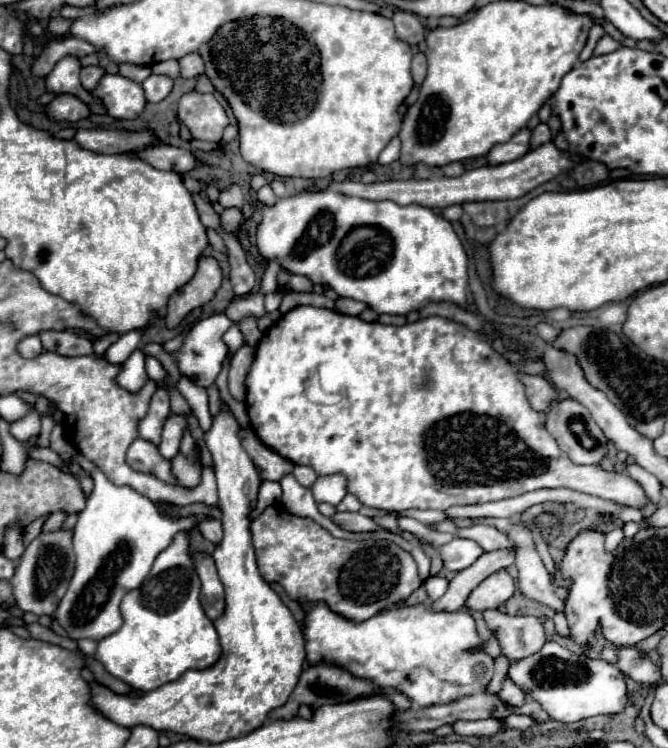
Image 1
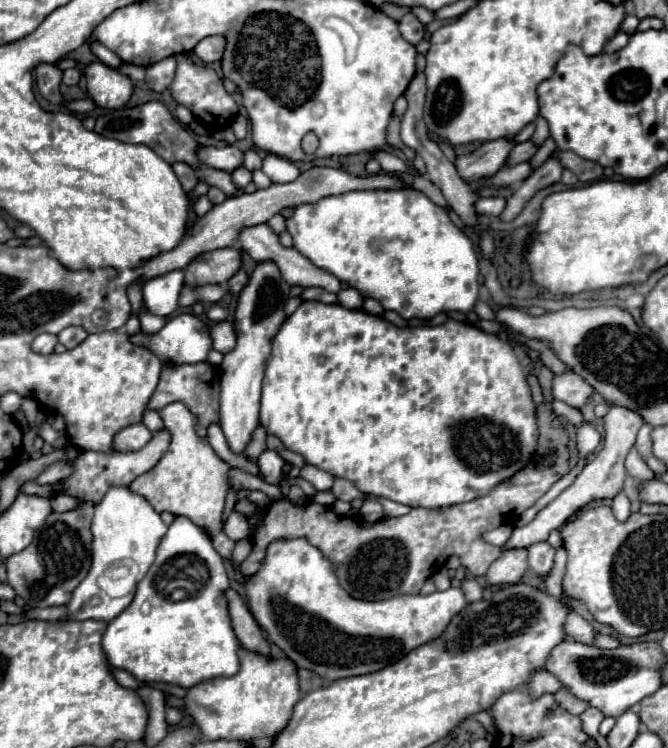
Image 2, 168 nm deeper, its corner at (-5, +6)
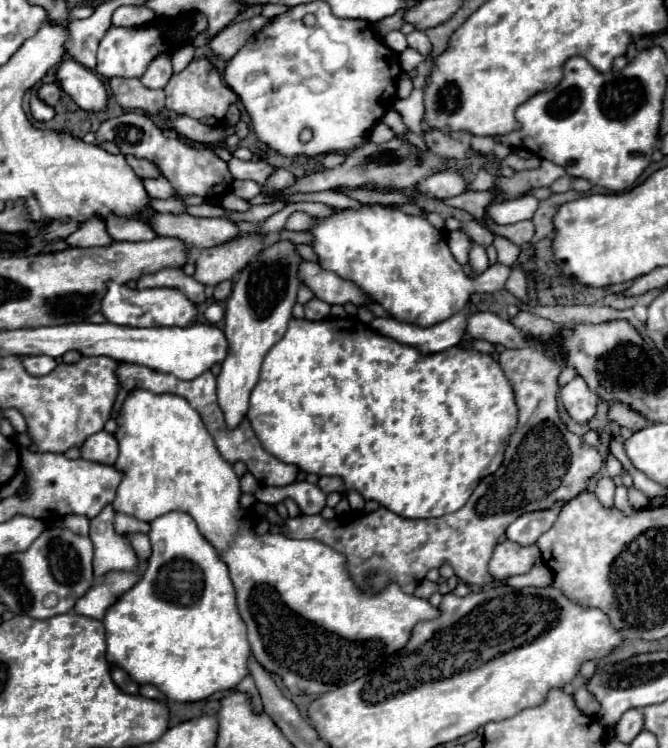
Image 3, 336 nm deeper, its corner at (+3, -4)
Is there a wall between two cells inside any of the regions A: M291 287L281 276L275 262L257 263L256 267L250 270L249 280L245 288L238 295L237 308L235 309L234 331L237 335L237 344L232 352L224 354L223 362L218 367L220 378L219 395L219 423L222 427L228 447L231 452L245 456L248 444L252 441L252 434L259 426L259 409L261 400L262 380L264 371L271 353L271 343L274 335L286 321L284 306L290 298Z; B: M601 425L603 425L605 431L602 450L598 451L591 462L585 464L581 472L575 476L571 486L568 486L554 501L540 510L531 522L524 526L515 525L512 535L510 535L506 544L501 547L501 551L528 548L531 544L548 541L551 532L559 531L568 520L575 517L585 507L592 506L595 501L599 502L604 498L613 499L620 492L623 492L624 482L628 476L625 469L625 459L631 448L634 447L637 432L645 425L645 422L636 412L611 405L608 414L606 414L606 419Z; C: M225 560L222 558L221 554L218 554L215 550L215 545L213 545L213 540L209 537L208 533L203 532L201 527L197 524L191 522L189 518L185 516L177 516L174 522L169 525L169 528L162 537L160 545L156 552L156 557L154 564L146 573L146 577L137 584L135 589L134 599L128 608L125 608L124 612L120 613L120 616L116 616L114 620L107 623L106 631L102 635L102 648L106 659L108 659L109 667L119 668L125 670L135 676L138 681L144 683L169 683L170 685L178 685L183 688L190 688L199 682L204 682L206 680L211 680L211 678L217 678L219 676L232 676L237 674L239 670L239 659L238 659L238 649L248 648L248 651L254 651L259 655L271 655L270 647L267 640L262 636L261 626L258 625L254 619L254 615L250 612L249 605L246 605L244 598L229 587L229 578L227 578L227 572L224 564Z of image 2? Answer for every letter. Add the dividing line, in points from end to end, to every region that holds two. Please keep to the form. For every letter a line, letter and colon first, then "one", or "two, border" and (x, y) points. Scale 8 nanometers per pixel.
A: one
B: one
C: two, border (229, 587), (223, 595), (231, 628), (241, 645)

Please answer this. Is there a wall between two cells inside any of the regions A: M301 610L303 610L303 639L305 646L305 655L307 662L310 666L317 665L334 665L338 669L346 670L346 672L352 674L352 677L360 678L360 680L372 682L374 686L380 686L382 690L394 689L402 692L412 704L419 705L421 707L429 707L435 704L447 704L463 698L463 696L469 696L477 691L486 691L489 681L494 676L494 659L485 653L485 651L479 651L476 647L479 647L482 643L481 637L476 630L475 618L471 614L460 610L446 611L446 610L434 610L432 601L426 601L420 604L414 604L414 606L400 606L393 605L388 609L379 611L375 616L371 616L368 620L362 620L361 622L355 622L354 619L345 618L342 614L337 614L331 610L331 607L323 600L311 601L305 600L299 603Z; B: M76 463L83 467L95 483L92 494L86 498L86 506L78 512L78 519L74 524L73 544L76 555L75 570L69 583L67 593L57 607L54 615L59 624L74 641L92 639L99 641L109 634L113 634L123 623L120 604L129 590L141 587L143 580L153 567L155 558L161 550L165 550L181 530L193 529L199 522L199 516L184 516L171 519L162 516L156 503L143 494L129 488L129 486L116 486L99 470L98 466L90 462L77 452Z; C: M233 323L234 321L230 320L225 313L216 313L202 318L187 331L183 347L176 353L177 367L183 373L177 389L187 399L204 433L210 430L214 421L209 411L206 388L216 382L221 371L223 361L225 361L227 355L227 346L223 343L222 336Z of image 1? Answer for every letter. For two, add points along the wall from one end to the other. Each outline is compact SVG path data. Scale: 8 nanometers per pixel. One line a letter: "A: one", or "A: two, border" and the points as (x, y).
A: one
B: one
C: two, border (183, 377), (188, 377), (205, 389)

